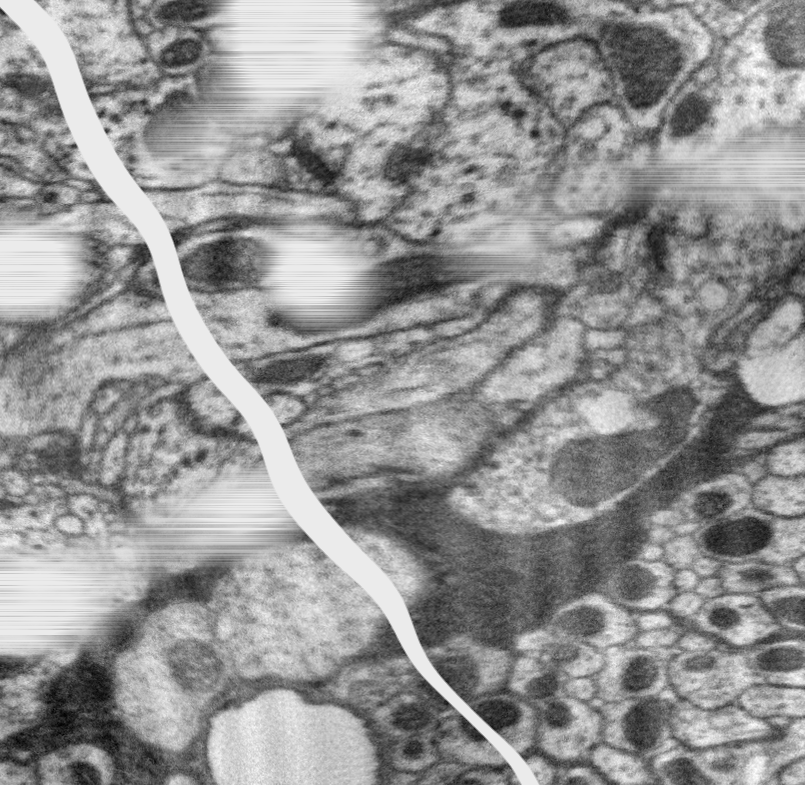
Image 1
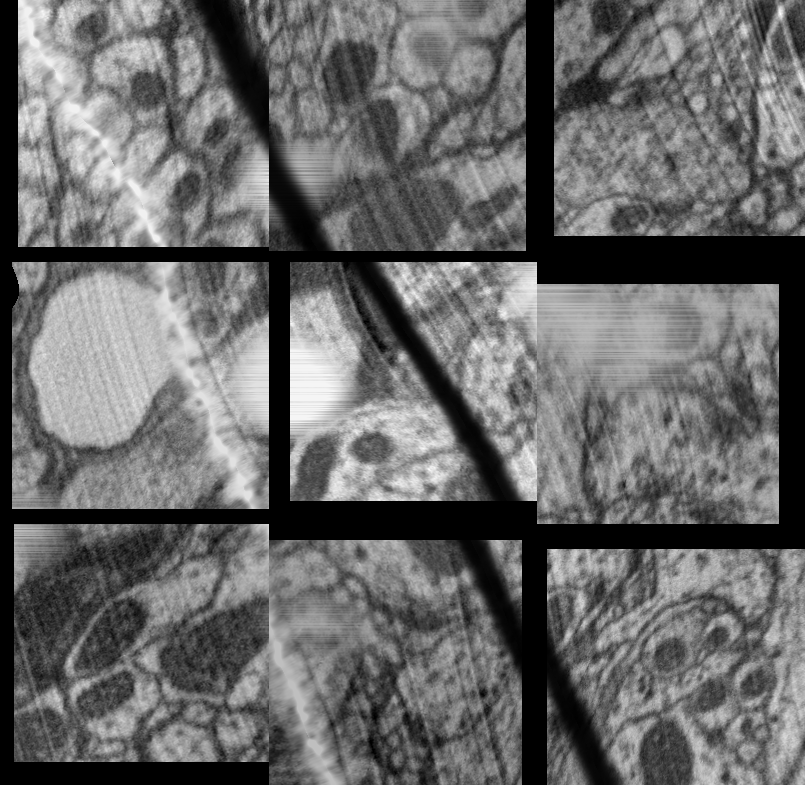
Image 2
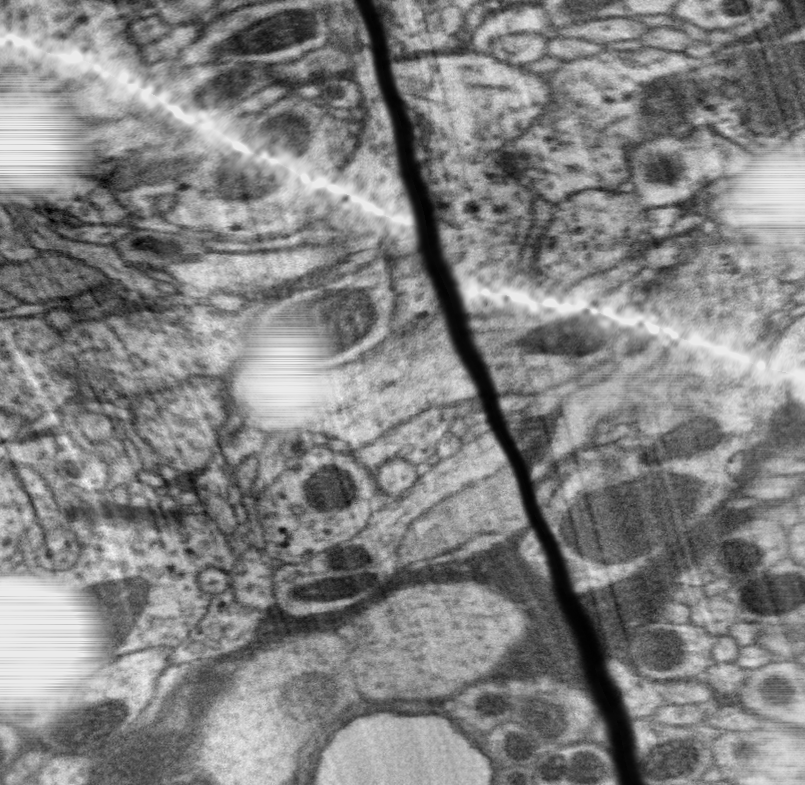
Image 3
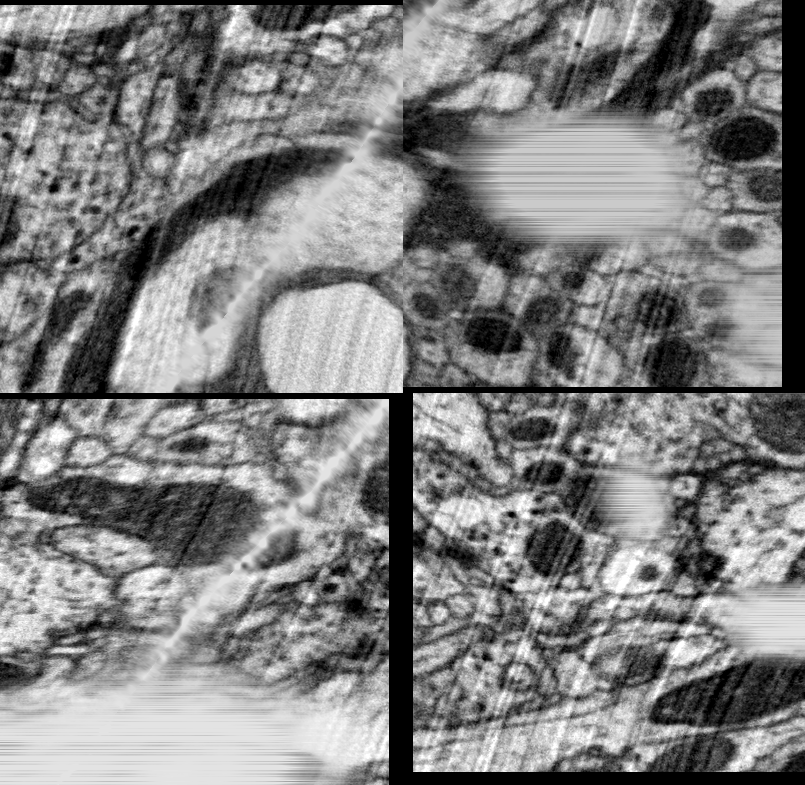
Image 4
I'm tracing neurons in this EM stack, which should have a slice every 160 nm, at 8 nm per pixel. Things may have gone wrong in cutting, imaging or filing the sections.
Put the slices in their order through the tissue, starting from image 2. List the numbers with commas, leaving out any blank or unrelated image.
2, 3, 1, 4

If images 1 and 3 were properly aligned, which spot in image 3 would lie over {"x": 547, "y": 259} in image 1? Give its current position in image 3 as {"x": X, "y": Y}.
{"x": 585, "y": 325}

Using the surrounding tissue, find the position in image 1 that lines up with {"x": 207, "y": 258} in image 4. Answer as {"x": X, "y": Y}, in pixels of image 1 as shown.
{"x": 183, "y": 636}

